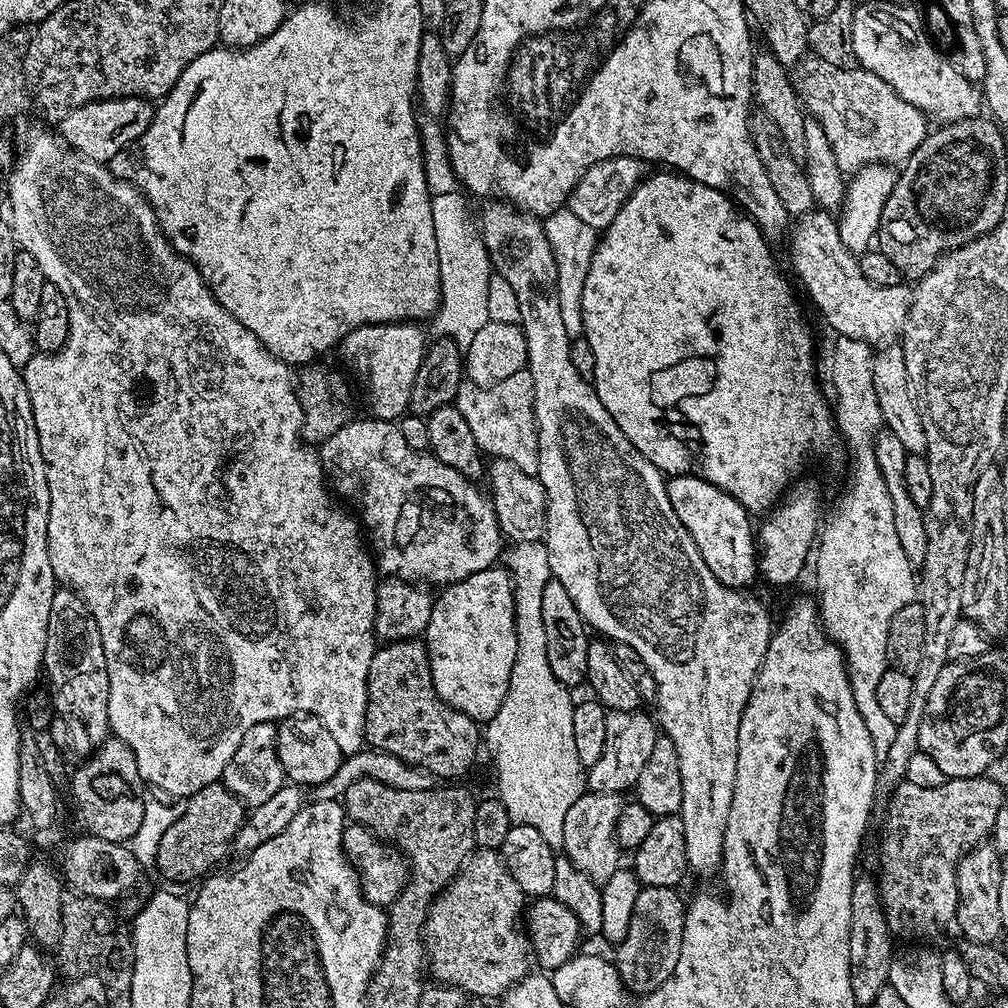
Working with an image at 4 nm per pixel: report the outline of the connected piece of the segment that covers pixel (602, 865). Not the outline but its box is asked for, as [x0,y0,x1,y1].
[562,791,622,886]

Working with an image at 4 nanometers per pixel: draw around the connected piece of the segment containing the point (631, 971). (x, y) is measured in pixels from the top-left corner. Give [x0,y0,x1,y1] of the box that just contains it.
[614,884,686,997]

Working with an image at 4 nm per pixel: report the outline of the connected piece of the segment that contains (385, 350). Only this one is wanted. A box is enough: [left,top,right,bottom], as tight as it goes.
[342,323,426,421]

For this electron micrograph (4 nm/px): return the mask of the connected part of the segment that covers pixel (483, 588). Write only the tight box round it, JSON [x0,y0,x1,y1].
[422,566,516,721]

